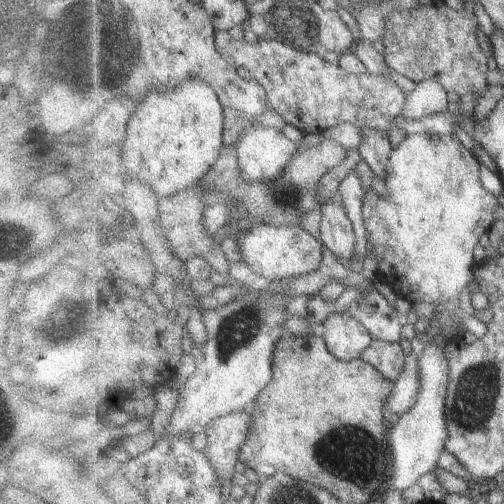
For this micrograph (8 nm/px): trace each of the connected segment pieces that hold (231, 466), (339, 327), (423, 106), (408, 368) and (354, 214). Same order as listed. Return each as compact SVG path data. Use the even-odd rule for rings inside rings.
M256 402L240 412L232 412L210 422L210 444L206 448L206 454L210 454L208 458L214 464L214 470L218 470L222 484L232 480L236 474L236 464L241 461L240 450L248 442L250 428L254 424L254 408Z
M336 314L321 327L330 352L346 361L359 359L376 338L352 316Z
M436 80L421 83L407 96L407 104L400 114L404 119L414 121L438 114L448 113L449 94Z
M412 352L399 379L393 382L392 393L384 404L386 414L402 416L419 400L421 385L418 358L419 356Z
M354 170L343 182L339 189L339 196L347 209L349 218L353 221L354 231L357 235L355 247L355 260L364 260L368 254L369 239L365 219L363 216L363 203L367 196L362 178Z

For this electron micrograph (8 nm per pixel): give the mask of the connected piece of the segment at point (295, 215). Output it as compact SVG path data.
M324 139L318 146L306 146L303 142L301 143L300 154L296 154L296 156L290 160L290 164L288 164L288 168L284 170L284 174L282 174L278 180L268 180L268 182L250 182L250 180L246 180L246 177L241 171L235 145L226 144L224 148L222 148L222 154L220 154L218 162L212 165L212 168L210 168L206 176L200 180L200 184L202 184L204 188L208 188L208 186L214 184L215 191L209 189L205 191L206 194L219 194L219 190L222 190L222 192L228 194L233 202L235 201L236 204L238 204L237 206L229 204L229 206L233 207L232 216L230 216L229 220L230 224L240 224L242 220L250 220L250 216L252 216L252 227L262 225L292 226L292 224L298 226L302 224L302 216L304 216L304 214L314 212L314 210L320 206L320 204L318 204L318 184L320 184L320 180L336 166L339 166L341 162L346 159L348 153L348 149L332 139Z

